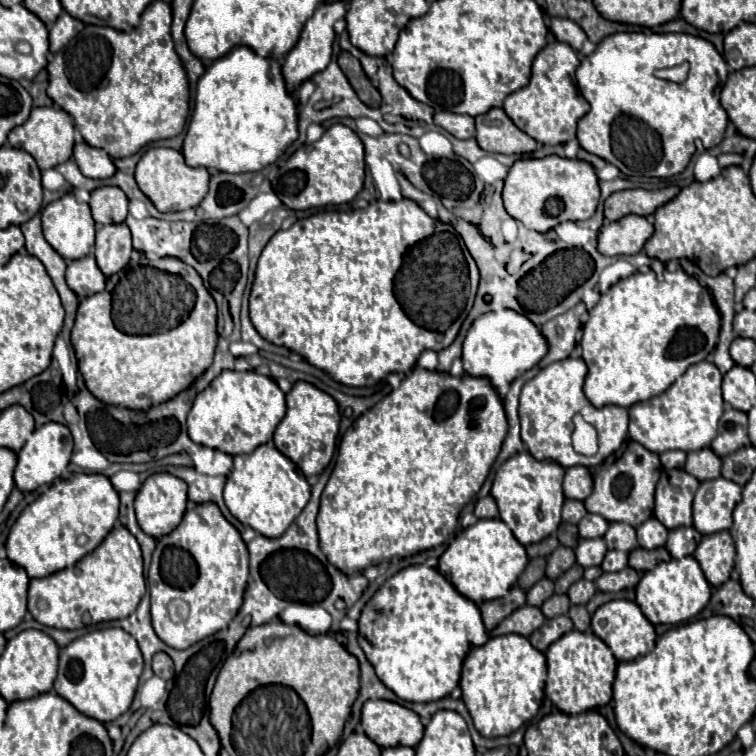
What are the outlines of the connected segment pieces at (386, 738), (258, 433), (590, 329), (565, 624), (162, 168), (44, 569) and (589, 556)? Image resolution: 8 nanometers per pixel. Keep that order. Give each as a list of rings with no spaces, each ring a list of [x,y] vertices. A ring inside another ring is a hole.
[[[368,700],[362,708],[362,728],[380,748],[414,748],[424,736],[420,716],[414,710],[390,700]]]
[[[224,370],[196,396],[188,414],[188,434],[196,444],[210,446],[232,456],[248,454],[272,438],[274,428],[284,418],[284,414],[284,392],[272,378],[254,370]]]
[[[652,270],[646,274],[636,272],[616,282],[606,294],[602,294],[598,304],[590,310],[588,322],[584,324],[582,358],[588,364],[584,394],[596,408],[602,408],[606,404],[628,408],[636,402],[650,400],[662,394],[678,376],[686,372],[688,366],[706,360],[718,342],[718,332],[720,312],[708,288],[700,286],[696,278],[688,276],[682,270],[664,270],[662,274],[656,274]]]
[[[554,616],[552,620],[546,620],[532,636],[530,636],[530,642],[536,650],[540,652],[546,652],[546,648],[556,642],[562,634],[574,630],[572,626],[572,620],[568,616]]]
[[[150,148],[136,164],[136,182],[160,212],[178,212],[196,208],[208,192],[208,170],[190,168],[182,152],[174,148]]]
[[[74,474],[70,480],[50,486],[22,510],[6,540],[8,558],[22,566],[30,578],[44,578],[64,570],[106,538],[118,520],[118,508],[118,492],[104,474]]]
[[[580,540],[576,546],[576,562],[580,566],[600,566],[606,554],[604,540]]]

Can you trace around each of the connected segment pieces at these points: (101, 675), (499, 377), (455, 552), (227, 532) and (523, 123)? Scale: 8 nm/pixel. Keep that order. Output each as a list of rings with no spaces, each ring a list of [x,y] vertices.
[[[122,628],[94,630],[72,640],[60,652],[54,692],[66,698],[84,716],[96,718],[100,722],[112,722],[130,708],[142,668],[144,662],[140,648],[136,640],[128,636],[128,632],[124,632]]]
[[[504,308],[500,312],[486,312],[484,316],[478,316],[466,338],[464,338],[464,372],[468,376],[484,376],[492,382],[494,388],[512,384],[520,374],[534,368],[548,352],[548,340],[544,340],[544,334],[532,320],[528,320],[524,314],[512,312],[510,308]]]
[[[500,518],[478,520],[474,526],[464,528],[440,556],[438,572],[448,578],[456,590],[468,600],[480,604],[484,600],[500,598],[512,588],[528,562],[524,546],[514,538],[512,530]]]
[[[196,504],[186,510],[178,528],[156,540],[152,564],[148,570],[148,586],[152,598],[152,626],[160,640],[168,646],[184,650],[198,640],[222,630],[242,606],[248,580],[248,550],[240,532],[224,518],[216,504]]]
[[[550,42],[546,44],[532,64],[532,78],[528,86],[512,92],[504,100],[504,112],[510,120],[528,136],[542,144],[566,144],[576,136],[578,120],[590,110],[590,104],[578,90],[576,66],[580,64],[578,54],[570,44]]]

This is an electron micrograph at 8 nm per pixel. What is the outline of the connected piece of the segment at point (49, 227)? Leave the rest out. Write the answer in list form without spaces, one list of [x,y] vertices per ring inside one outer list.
[[[66,194],[54,202],[50,202],[42,210],[42,230],[48,244],[66,260],[76,260],[90,254],[94,246],[94,218],[90,214],[90,206],[86,202],[76,200],[74,194]]]

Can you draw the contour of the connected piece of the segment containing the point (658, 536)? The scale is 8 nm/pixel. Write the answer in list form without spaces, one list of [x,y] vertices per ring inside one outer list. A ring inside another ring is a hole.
[[[648,518],[644,524],[640,524],[636,528],[636,534],[638,534],[638,544],[646,550],[664,546],[666,538],[668,538],[666,526],[662,522],[658,522],[656,518]]]

